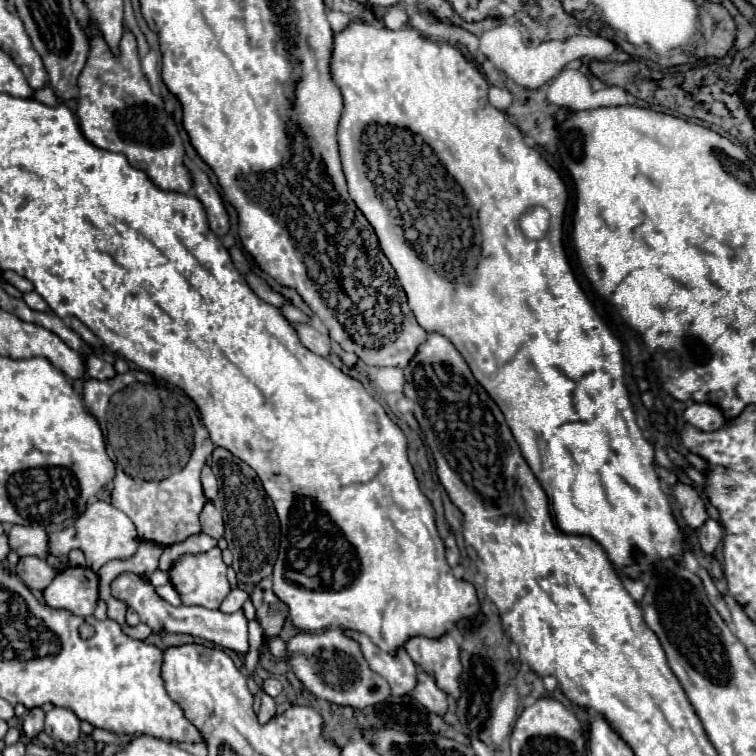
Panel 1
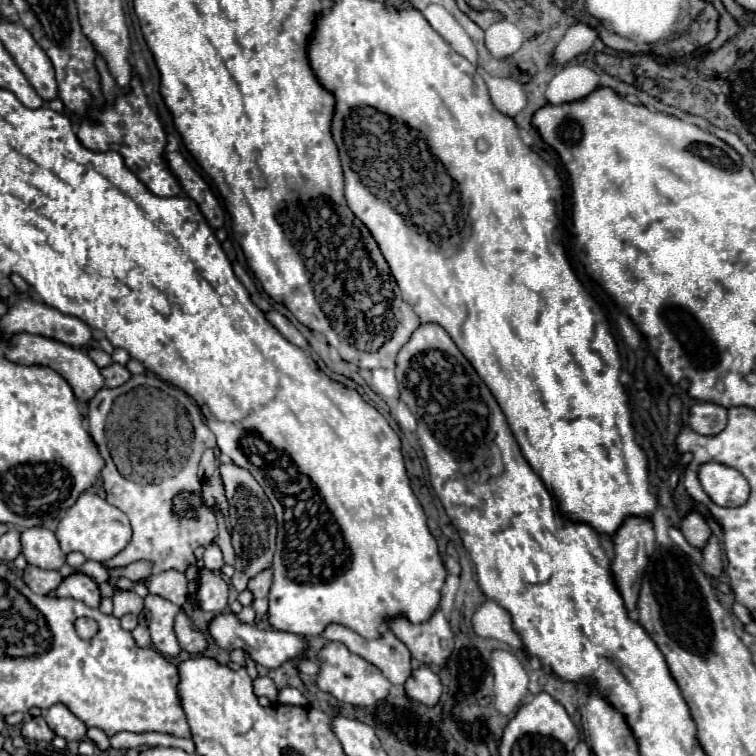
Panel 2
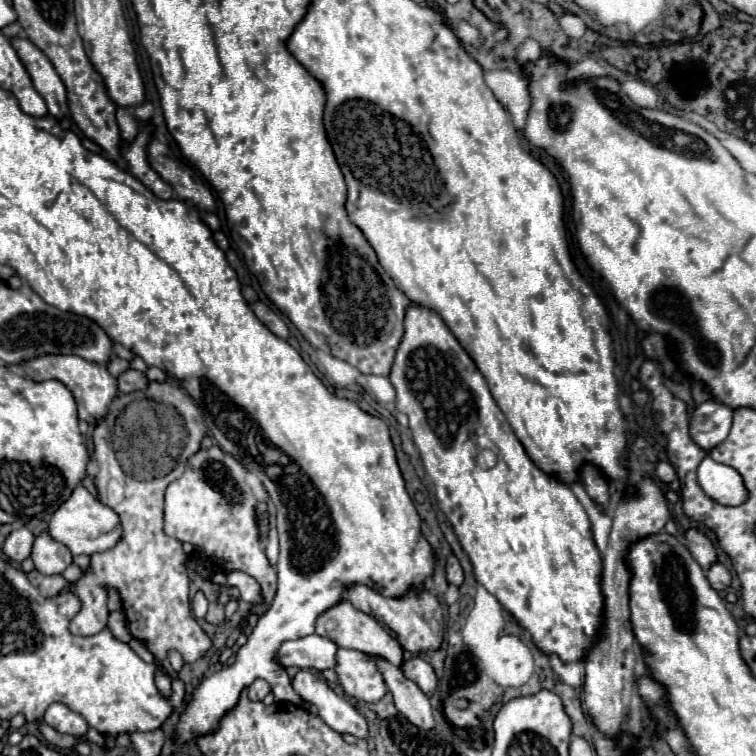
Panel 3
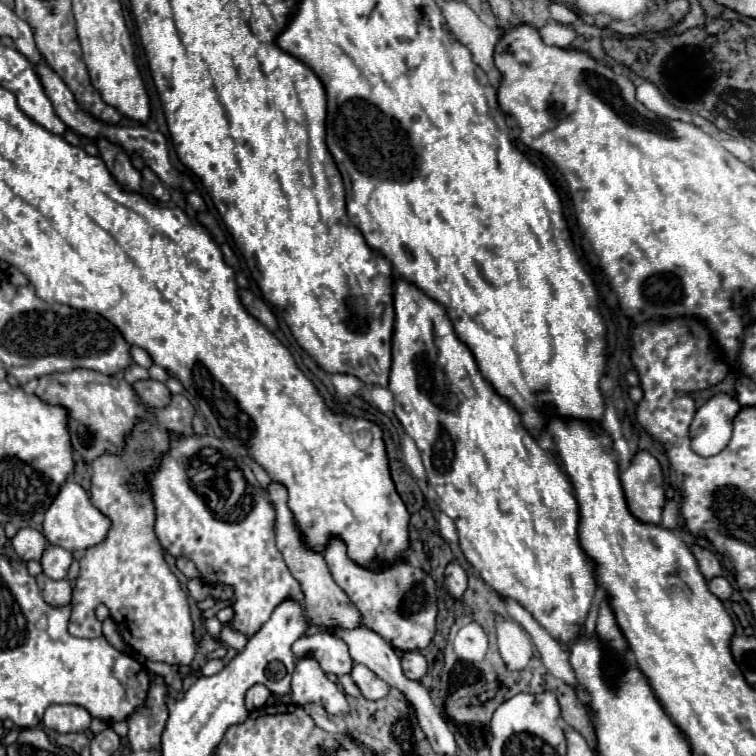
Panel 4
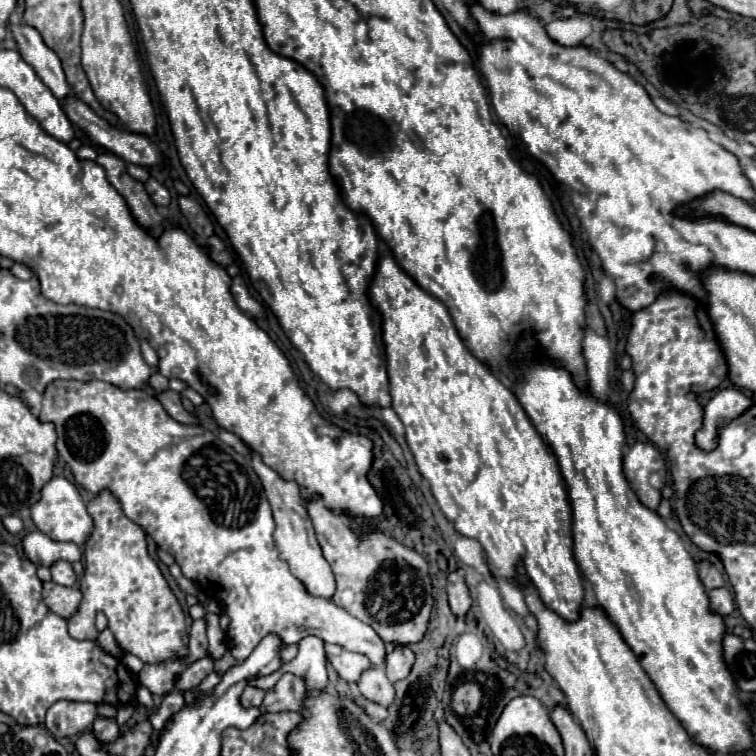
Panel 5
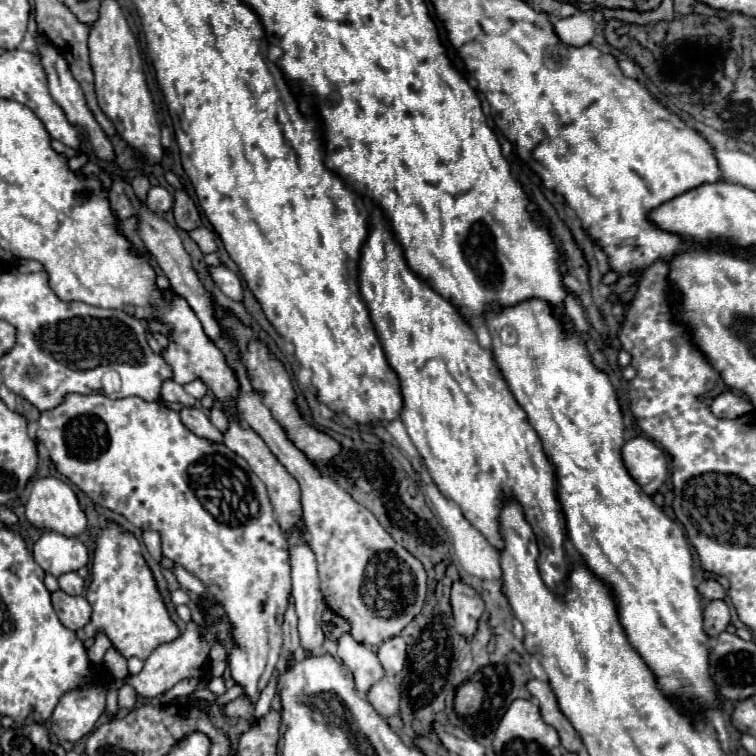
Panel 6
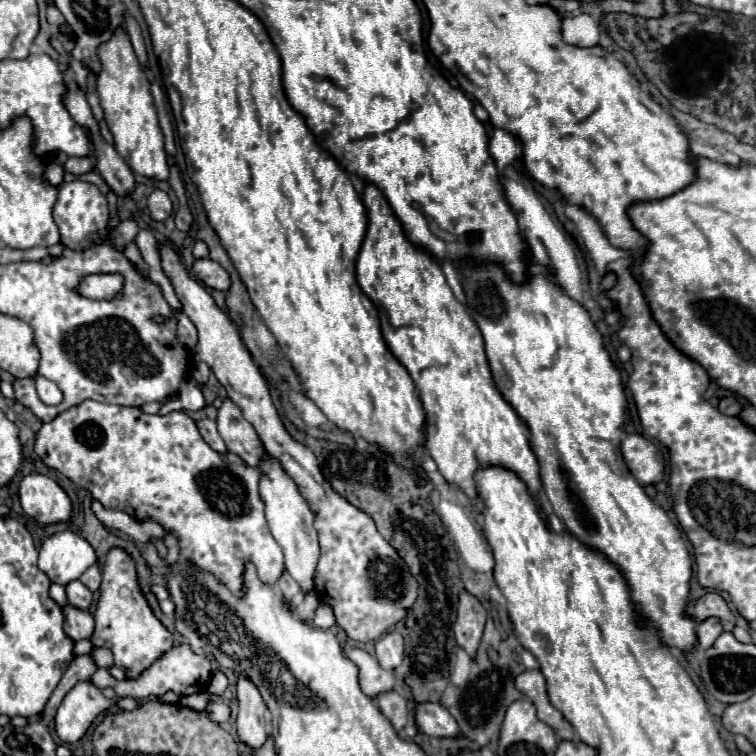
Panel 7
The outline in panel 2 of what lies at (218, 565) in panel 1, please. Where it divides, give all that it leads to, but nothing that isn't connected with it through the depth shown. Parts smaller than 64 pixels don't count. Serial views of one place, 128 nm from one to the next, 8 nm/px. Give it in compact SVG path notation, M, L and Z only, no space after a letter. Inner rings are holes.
M200 570L200 588L196 592L200 610L222 612L228 606L228 584L216 576L212 570Z

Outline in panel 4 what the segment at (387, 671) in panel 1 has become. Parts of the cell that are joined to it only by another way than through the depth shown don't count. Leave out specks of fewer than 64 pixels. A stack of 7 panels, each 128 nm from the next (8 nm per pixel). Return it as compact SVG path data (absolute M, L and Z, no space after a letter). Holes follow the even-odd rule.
M270 482L266 488L268 500L272 504L272 508L276 510L276 546L284 556L286 566L290 568L292 576L296 580L300 580L302 584L302 592L304 592L304 606L308 616L312 618L312 626L306 630L306 636L312 636L316 632L324 632L324 626L340 626L340 628L356 628L360 624L360 614L356 612L356 608L352 606L352 602L348 600L348 596L344 596L342 588L332 580L332 574L328 570L328 564L324 560L324 556L316 550L312 550L306 542L304 536L286 504L288 500L288 492L282 484L278 482Z

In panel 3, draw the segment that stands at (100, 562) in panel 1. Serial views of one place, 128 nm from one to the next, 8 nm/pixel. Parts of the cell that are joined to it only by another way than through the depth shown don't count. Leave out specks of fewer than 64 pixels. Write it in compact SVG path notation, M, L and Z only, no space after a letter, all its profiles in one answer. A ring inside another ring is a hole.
M76 486L70 494L70 498L52 514L48 522L48 534L66 544L72 554L86 554L92 556L96 552L104 552L112 548L120 540L120 520L116 512L108 506L104 506L98 498L94 498L84 486Z

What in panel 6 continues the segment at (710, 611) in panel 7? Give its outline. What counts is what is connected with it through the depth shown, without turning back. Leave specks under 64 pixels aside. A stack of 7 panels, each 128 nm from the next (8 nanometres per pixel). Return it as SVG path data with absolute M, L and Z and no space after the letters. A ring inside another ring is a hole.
M706 580L706 582L702 582L702 584L698 586L698 592L700 592L704 604L710 604L710 602L714 602L714 600L724 600L724 598L726 598L724 588L722 588L716 580Z

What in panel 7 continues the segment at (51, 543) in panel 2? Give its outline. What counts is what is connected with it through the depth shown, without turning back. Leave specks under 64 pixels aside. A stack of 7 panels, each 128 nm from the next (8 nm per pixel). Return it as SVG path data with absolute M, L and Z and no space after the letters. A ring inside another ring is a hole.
M74 580L72 584L68 584L66 594L68 594L68 604L72 604L78 610L88 610L92 606L94 596L80 580Z

